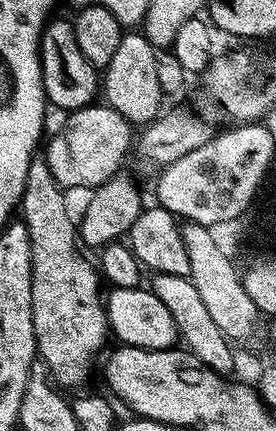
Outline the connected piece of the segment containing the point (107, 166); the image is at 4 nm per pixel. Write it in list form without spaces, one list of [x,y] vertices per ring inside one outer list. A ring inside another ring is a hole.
[[[99,102],[90,108],[79,108],[66,117],[67,121],[55,132],[51,141],[45,144],[45,159],[59,187],[100,188],[109,178],[120,175],[123,159],[128,159],[133,148],[133,126],[117,110]]]

